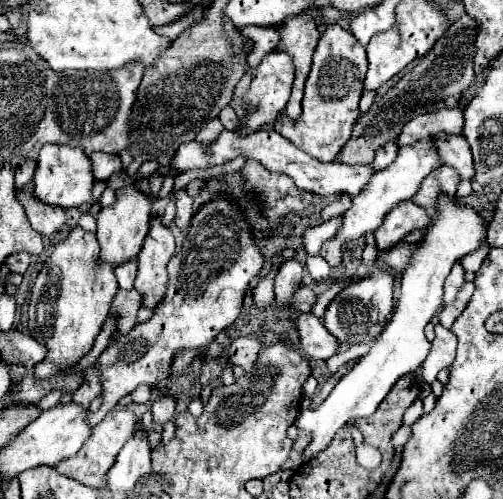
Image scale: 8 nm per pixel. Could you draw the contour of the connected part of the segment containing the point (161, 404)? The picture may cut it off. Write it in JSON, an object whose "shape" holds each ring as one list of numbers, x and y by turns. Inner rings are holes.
{"shape":[[158,396,152,404,152,420,164,426,168,420,172,420,174,408,176,408,174,396]]}

